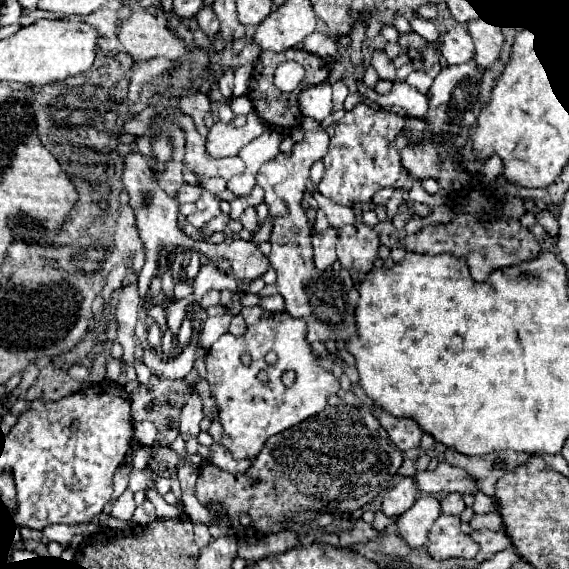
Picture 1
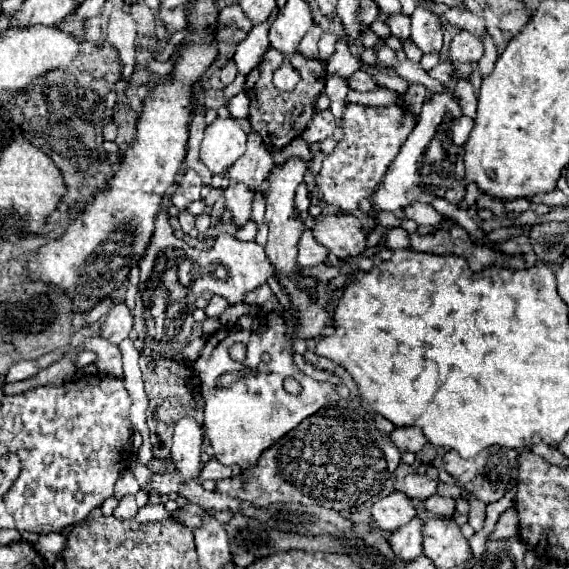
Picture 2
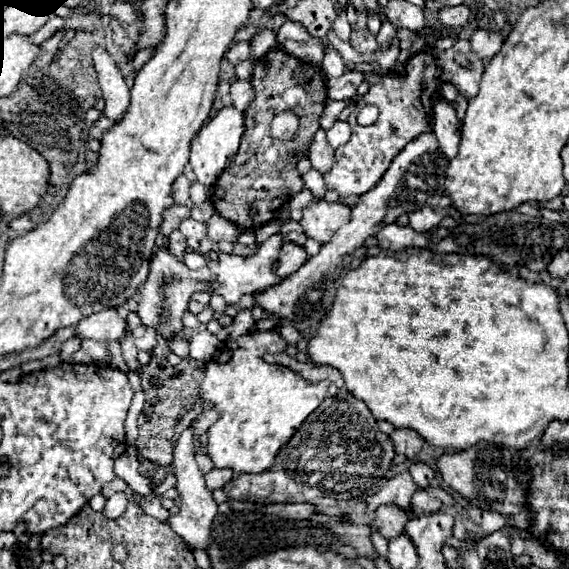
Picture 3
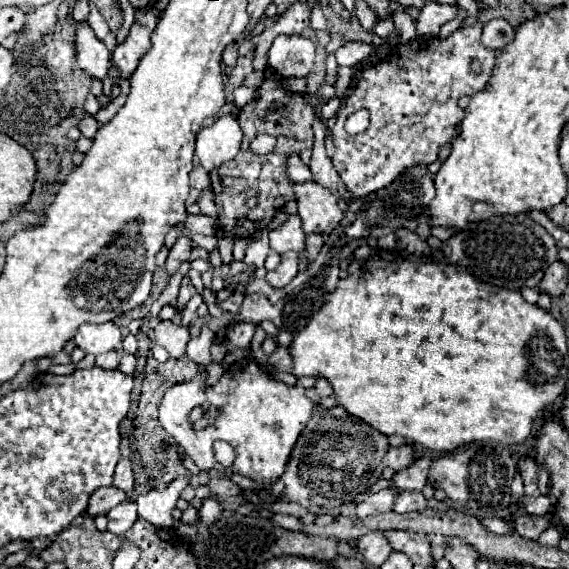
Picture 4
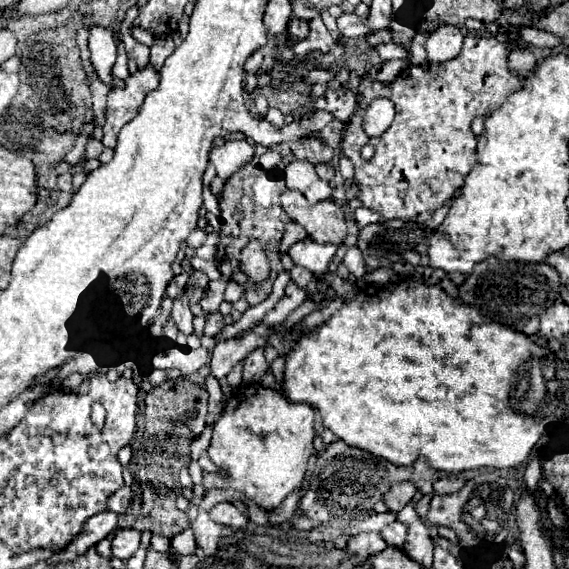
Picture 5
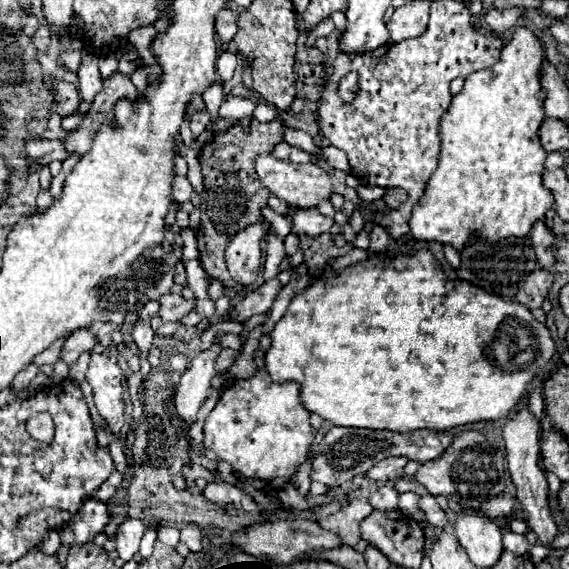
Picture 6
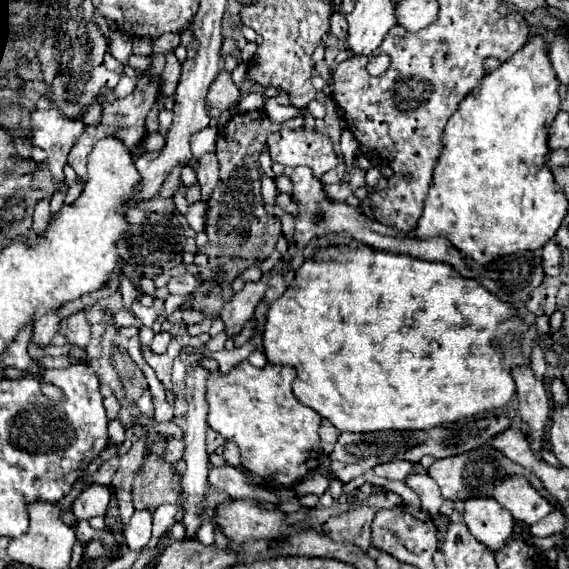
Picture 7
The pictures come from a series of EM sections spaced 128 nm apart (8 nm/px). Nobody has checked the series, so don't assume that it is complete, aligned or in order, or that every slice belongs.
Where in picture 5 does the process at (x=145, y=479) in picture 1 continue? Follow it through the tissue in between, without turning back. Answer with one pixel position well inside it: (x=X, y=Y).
(x=105, y=523)

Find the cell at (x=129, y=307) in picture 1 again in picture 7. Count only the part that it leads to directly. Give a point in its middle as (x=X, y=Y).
(x=76, y=331)

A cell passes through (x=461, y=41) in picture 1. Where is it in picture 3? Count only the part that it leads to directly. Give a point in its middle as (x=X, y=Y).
(x=488, y=43)

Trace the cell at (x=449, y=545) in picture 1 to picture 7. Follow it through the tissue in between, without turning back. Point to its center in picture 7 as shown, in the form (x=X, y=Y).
(x=408, y=534)

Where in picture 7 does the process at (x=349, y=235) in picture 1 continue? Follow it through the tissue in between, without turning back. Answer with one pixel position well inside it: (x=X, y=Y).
(x=294, y=147)

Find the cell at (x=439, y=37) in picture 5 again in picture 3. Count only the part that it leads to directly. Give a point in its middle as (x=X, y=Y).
(x=451, y=17)

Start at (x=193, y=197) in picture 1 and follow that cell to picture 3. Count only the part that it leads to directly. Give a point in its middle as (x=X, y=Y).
(x=182, y=187)

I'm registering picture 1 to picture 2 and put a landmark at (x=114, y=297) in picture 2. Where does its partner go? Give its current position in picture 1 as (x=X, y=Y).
(x=114, y=297)

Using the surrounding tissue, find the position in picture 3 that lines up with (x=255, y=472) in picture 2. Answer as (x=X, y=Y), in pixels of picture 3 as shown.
(x=253, y=470)

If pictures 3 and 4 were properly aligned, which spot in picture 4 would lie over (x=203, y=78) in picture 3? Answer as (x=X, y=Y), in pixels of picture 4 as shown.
(x=202, y=86)

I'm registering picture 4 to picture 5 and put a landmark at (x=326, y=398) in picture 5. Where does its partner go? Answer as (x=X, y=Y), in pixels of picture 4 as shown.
(x=317, y=373)

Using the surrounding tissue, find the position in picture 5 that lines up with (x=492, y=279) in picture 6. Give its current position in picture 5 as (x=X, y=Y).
(x=502, y=319)

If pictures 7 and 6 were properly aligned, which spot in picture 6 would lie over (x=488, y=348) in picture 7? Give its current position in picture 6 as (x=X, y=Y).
(x=477, y=355)

